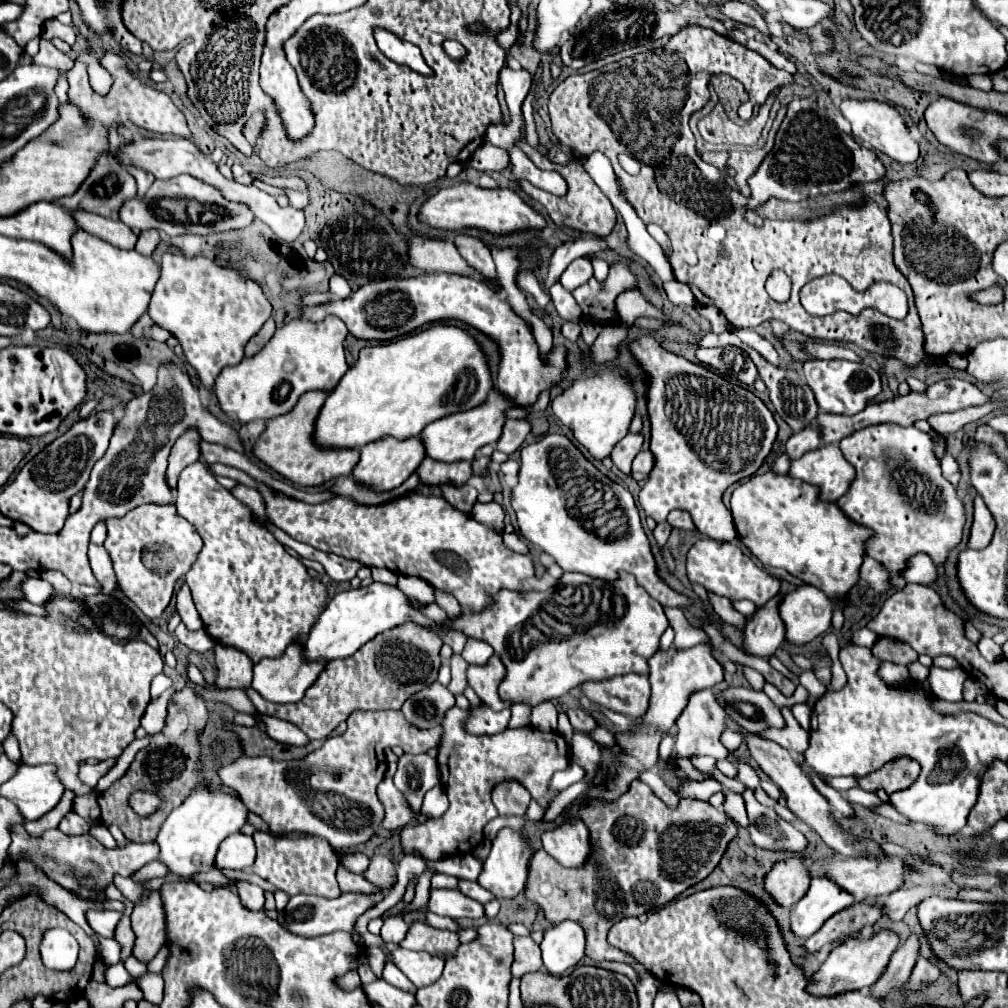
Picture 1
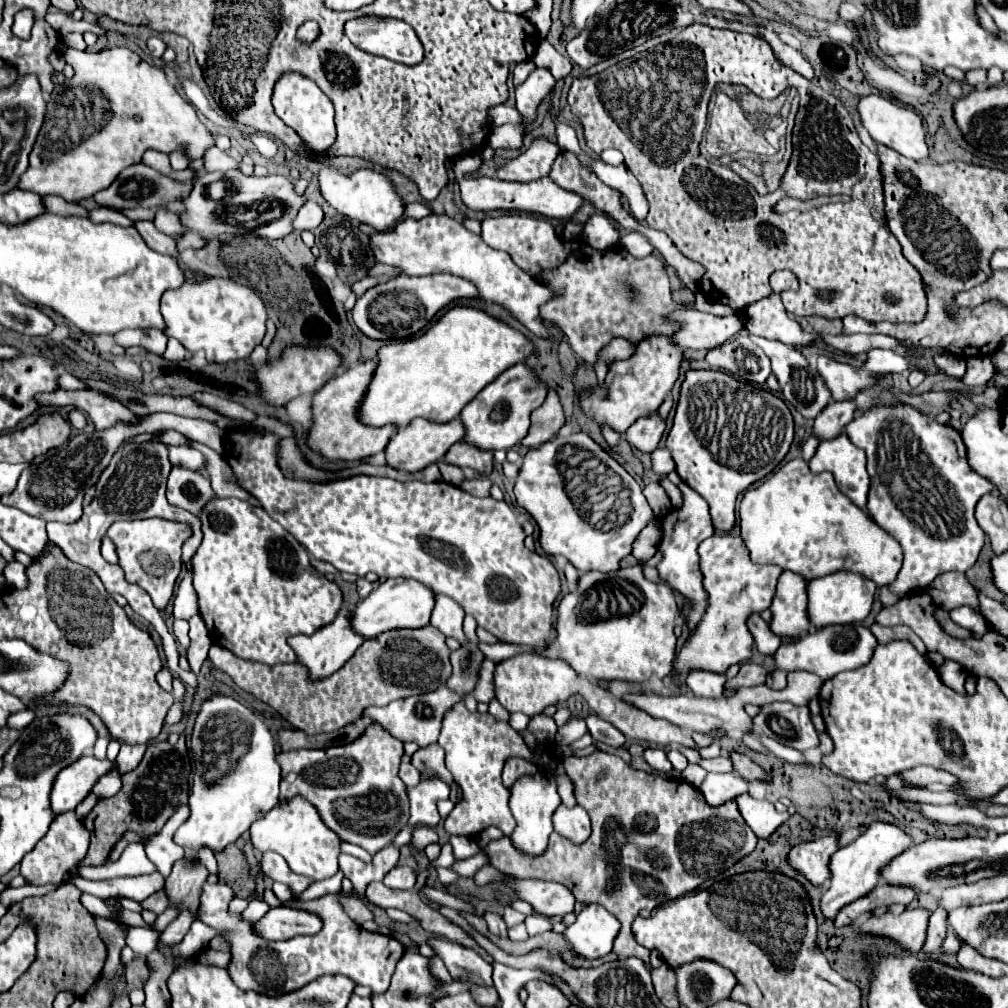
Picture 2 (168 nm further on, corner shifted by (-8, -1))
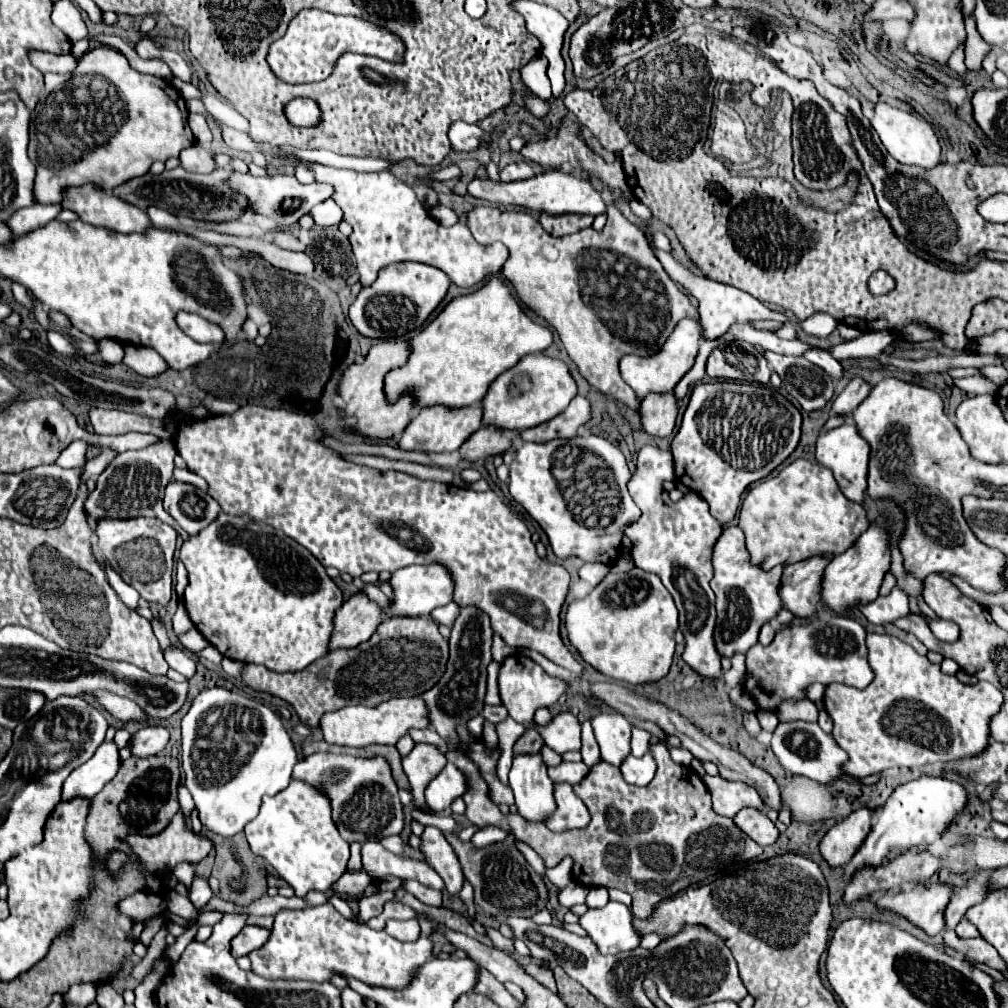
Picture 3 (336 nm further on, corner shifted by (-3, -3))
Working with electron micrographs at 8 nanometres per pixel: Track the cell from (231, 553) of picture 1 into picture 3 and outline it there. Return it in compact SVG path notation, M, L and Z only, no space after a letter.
M219 514L203 532L181 546L181 562L189 572L185 608L195 628L227 658L263 664L275 672L297 672L329 652L333 616L343 604L343 594L327 576L325 566L301 544L295 544L281 530L259 524L249 516Z

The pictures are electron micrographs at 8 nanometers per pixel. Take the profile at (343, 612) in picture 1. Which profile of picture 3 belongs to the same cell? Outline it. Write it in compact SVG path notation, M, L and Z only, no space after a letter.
M415 564L393 572L391 586L395 590L391 616L429 616L435 608L451 602L451 592L455 588L455 580L451 580L447 568L443 564Z

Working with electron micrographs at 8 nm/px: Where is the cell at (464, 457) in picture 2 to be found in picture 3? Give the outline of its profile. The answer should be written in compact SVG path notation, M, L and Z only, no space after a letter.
M479 428L461 448L459 454L463 460L479 462L487 456L497 456L507 452L513 444L513 438L519 438L521 432L499 432L499 428Z

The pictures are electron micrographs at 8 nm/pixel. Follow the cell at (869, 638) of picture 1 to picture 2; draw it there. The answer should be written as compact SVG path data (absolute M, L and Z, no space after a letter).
M860 624L846 626L826 626L816 632L808 632L804 638L794 640L790 644L782 644L774 654L774 660L780 670L808 670L818 674L822 680L834 678L838 672L858 668L870 660L870 652L876 648L874 634Z

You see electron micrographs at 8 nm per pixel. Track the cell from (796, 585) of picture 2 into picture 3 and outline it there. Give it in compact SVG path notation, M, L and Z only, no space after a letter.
M815 556L785 568L781 582L783 606L797 618L811 618L821 606L823 570L829 562L829 556Z

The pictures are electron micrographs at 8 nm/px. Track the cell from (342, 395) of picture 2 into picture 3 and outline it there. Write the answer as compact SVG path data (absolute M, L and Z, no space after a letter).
M385 340L375 346L379 348L369 350L367 364L353 364L343 374L343 380L339 384L341 398L347 402L347 408L343 408L343 412L345 416L357 418L357 426L353 428L355 434L369 436L369 438L395 438L411 422L411 412L415 410L417 404L415 404L415 398L409 394L399 396L401 400L389 402L383 392L383 380L385 380L385 374L391 372L391 368L399 368L407 362L407 356L411 354L411 342L409 340L399 340L399 342Z

